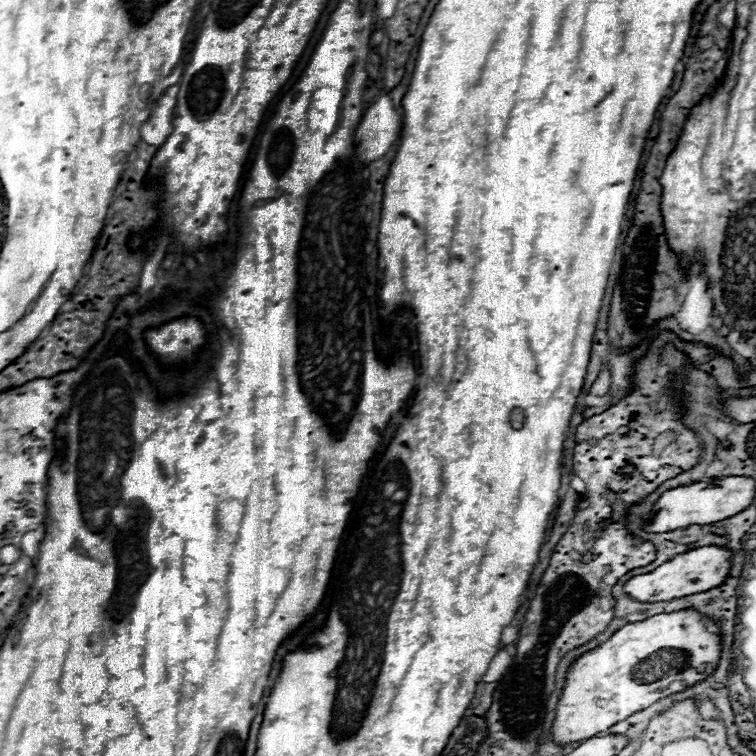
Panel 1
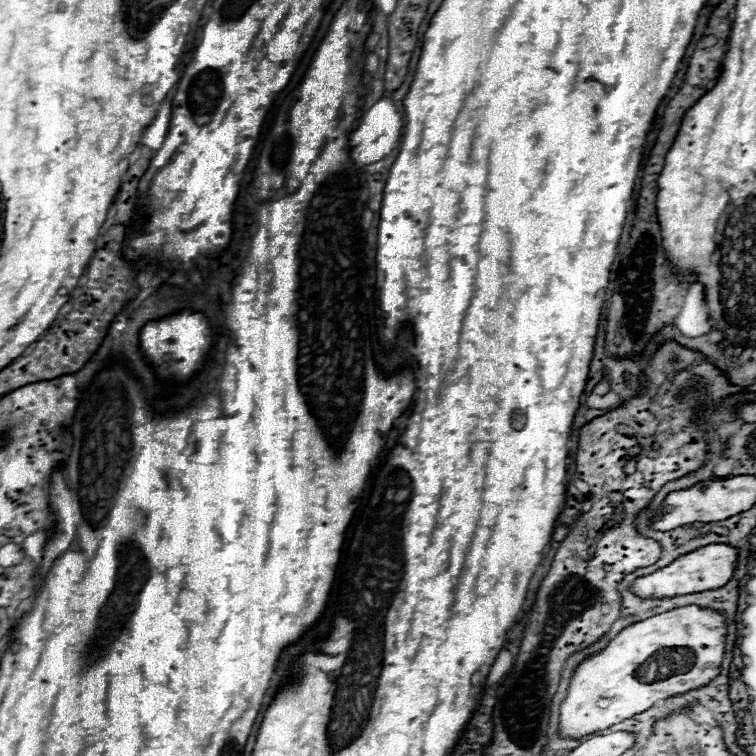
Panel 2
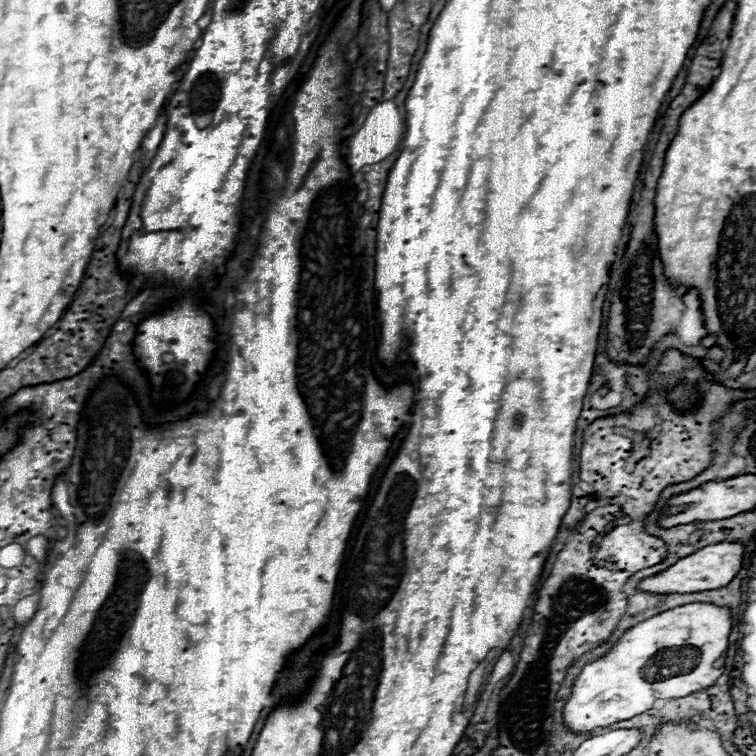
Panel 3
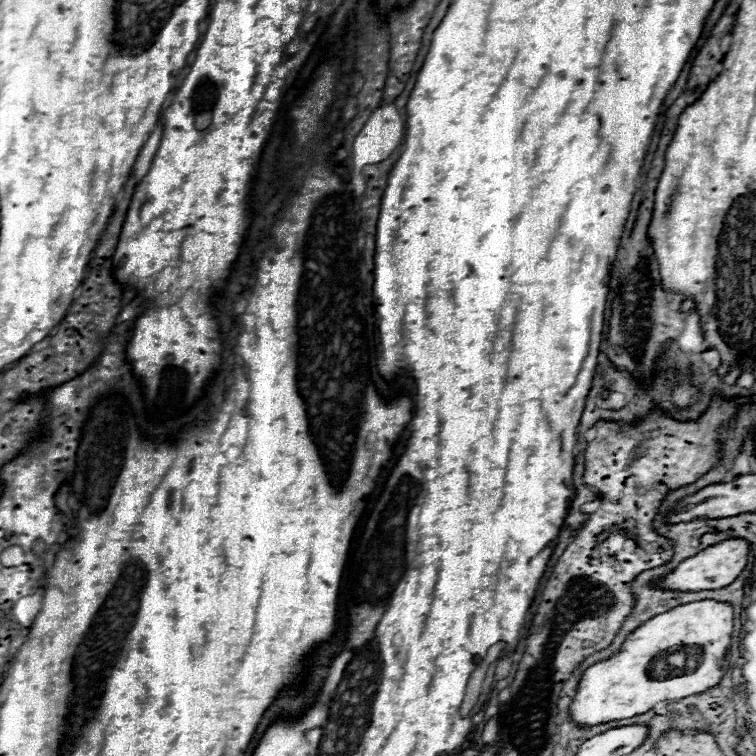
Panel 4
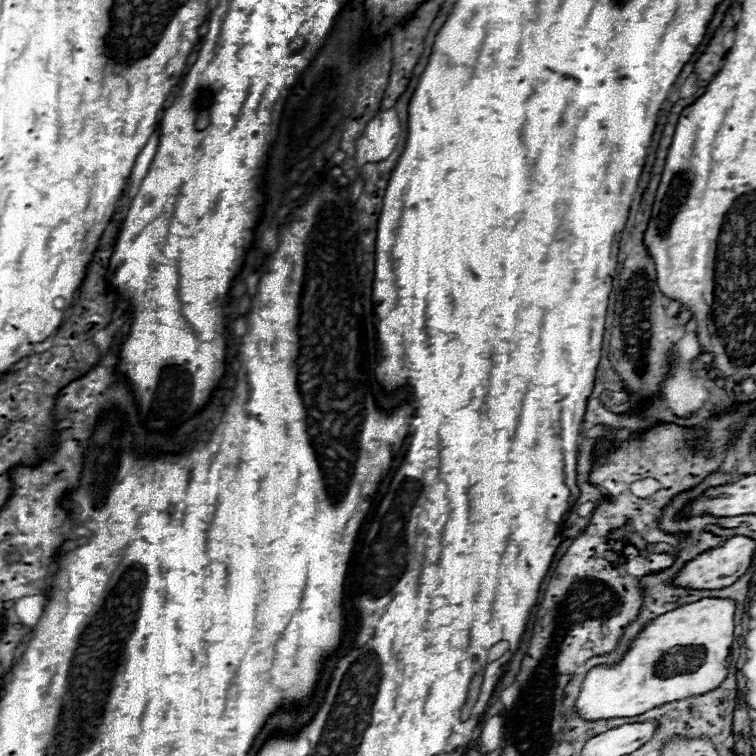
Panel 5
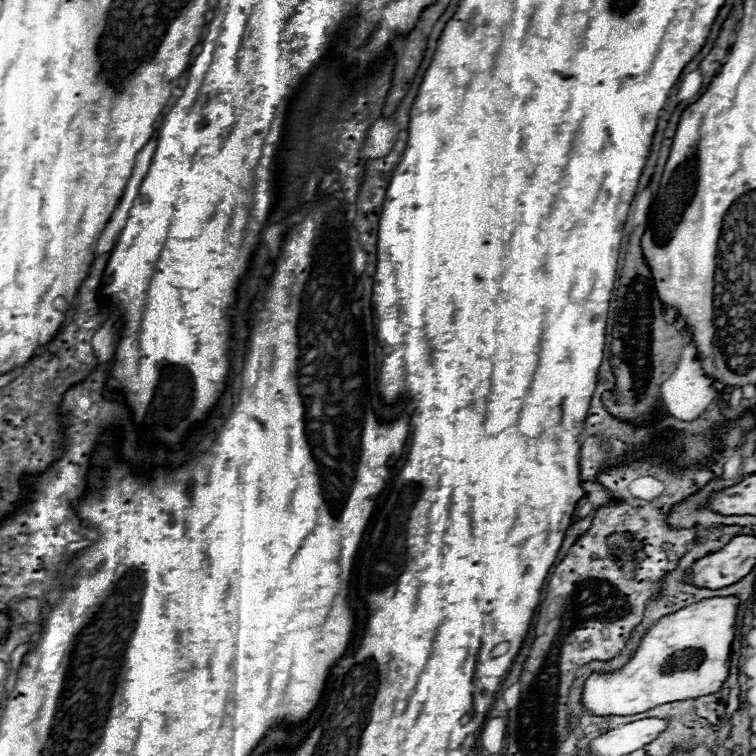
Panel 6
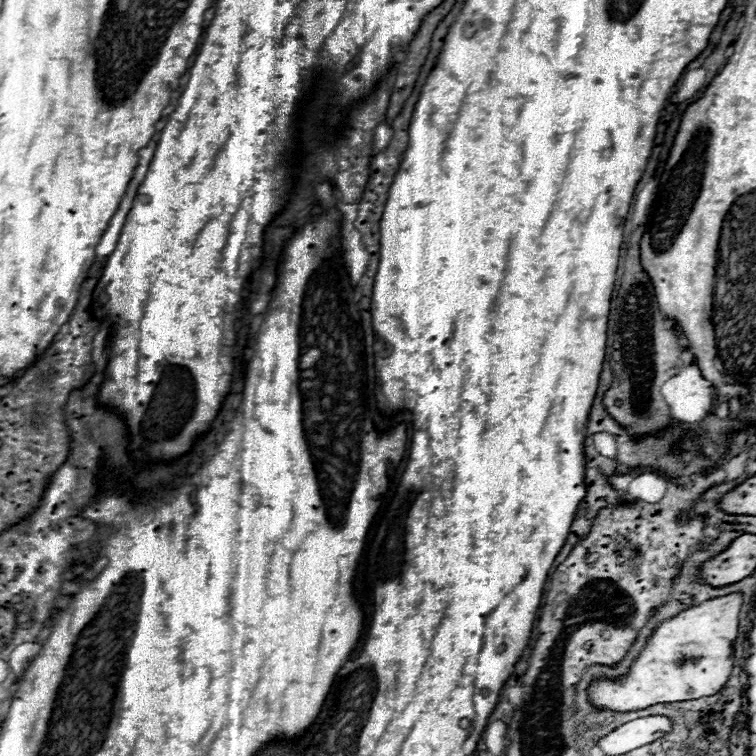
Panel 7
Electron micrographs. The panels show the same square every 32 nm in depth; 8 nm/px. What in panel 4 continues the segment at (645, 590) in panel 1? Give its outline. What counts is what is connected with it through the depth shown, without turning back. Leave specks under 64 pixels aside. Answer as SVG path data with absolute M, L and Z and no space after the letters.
M732 538L718 546L710 546L698 552L696 556L684 560L682 564L678 564L678 568L672 574L668 574L660 582L660 586L670 590L686 590L686 592L696 592L700 588L724 588L744 572L748 564L748 552L750 552L750 542L744 538Z

